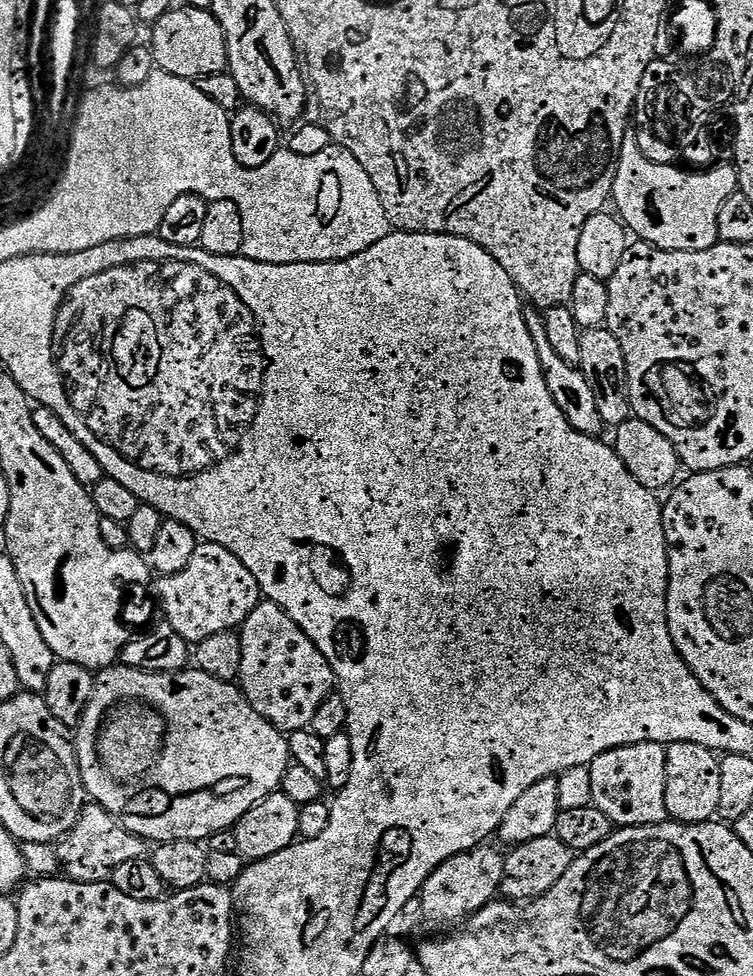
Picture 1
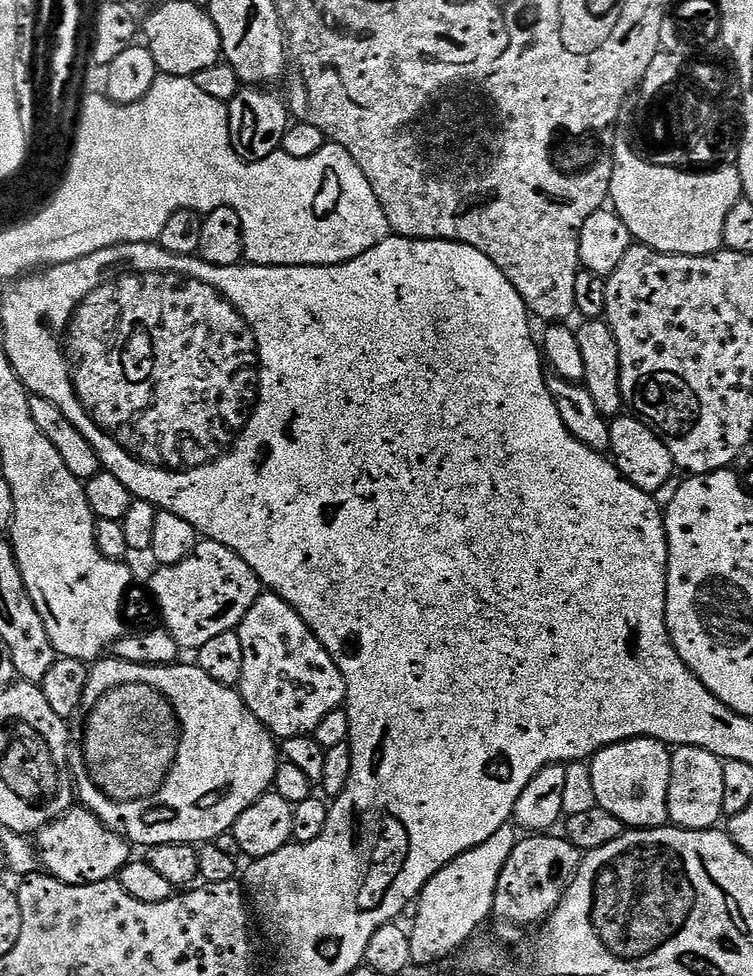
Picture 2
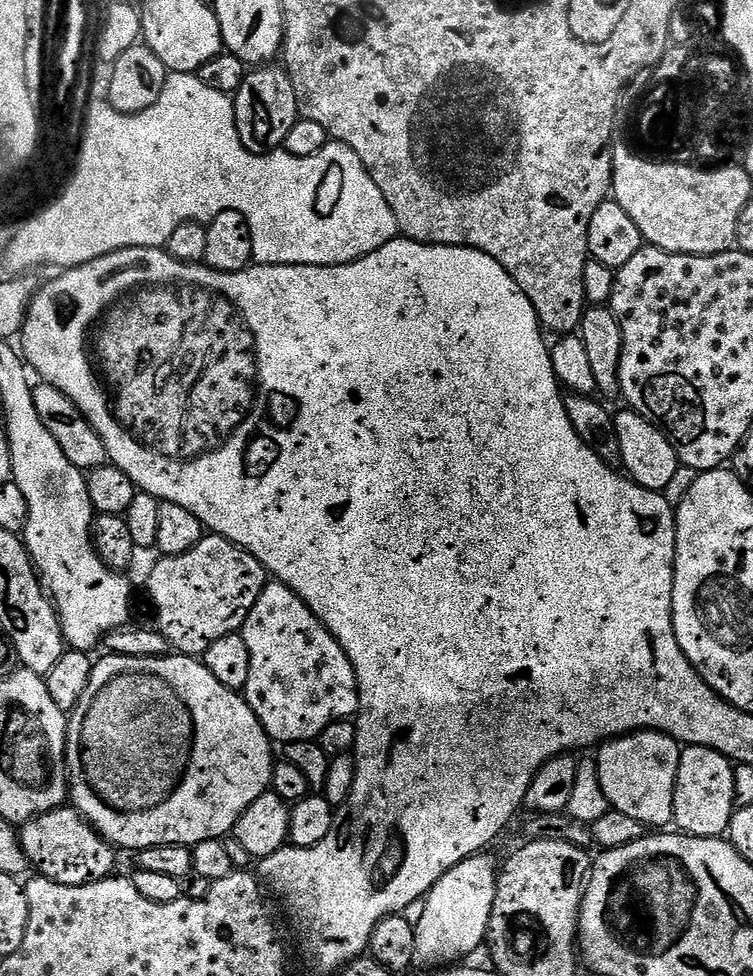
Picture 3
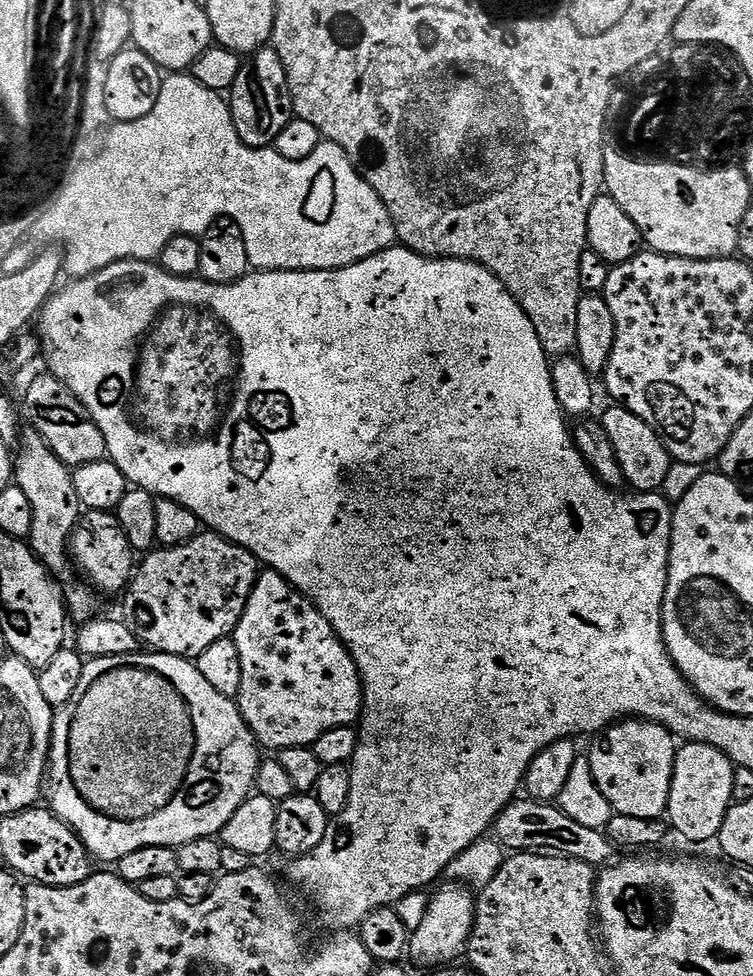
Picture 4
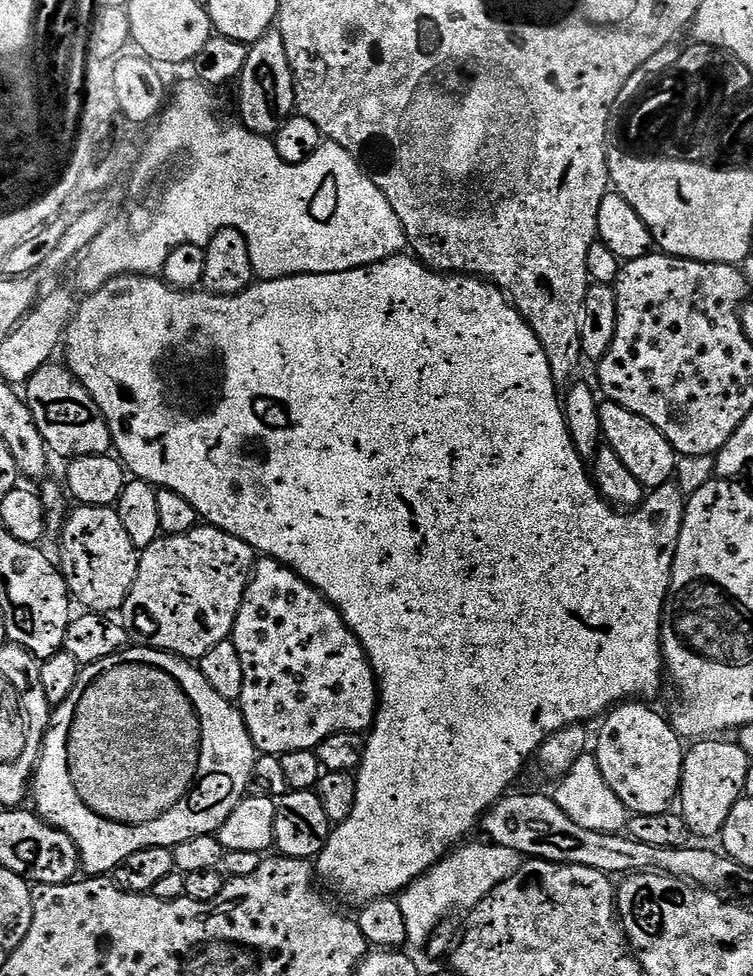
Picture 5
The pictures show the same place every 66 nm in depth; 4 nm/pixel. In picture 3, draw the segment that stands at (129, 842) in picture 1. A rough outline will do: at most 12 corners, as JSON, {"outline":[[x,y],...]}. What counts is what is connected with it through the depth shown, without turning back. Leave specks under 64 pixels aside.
{"outline":[[75,808],[18,832],[39,875],[78,886],[113,875],[117,849]]}

